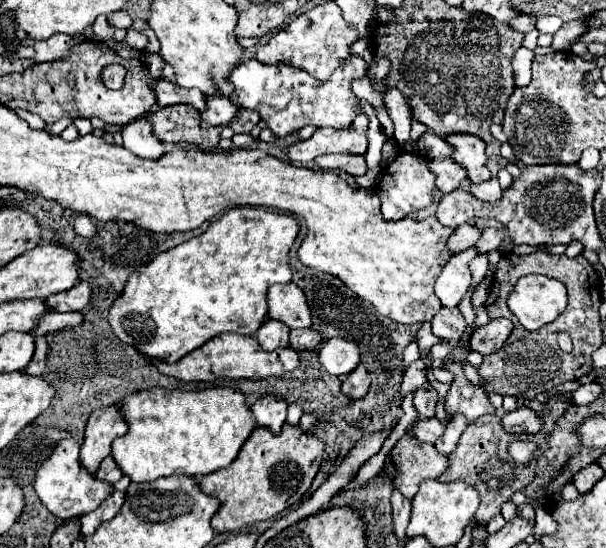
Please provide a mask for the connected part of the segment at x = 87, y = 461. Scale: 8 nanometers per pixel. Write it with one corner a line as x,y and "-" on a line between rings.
116,405
106,409
94,409
84,429
84,443
80,447
80,461
88,473
96,473
100,461
110,455
110,445
116,437
128,431

